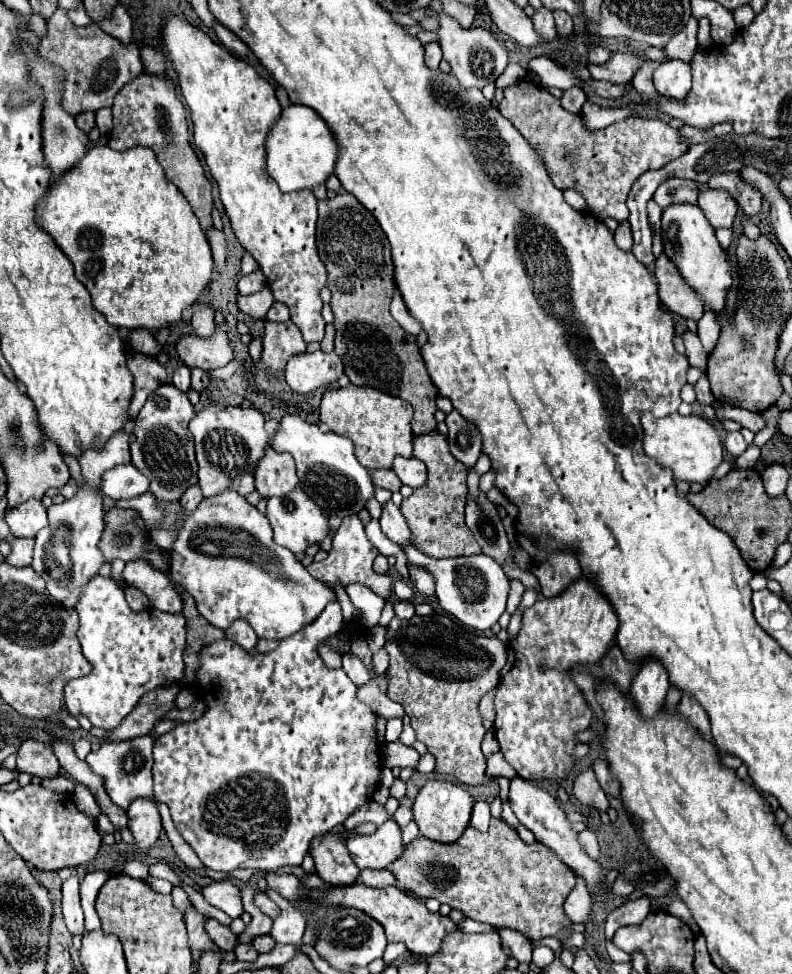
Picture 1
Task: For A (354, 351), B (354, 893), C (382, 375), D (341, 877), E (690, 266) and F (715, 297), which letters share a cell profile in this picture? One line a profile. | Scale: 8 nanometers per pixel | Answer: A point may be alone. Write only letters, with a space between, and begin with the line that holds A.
A C
B
D
E F

